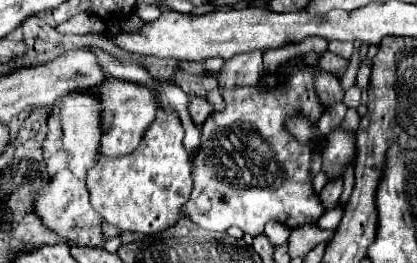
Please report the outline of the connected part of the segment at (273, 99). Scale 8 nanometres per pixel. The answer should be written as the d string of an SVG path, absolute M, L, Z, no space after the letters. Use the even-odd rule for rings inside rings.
M303 70L293 76L289 74L265 74L257 86L249 88L235 88L233 92L221 92L225 100L223 112L213 112L201 124L201 140L199 148L191 158L193 170L193 190L185 206L181 208L183 216L193 220L199 228L211 232L227 232L227 228L237 226L245 234L259 236L267 222L275 220L289 228L299 228L303 224L315 224L321 214L323 206L319 202L319 194L311 188L311 146L297 142L283 126L287 114L303 112L315 124L321 114L323 106L315 94L313 86L313 70ZM263 154L269 154L265 160Z

